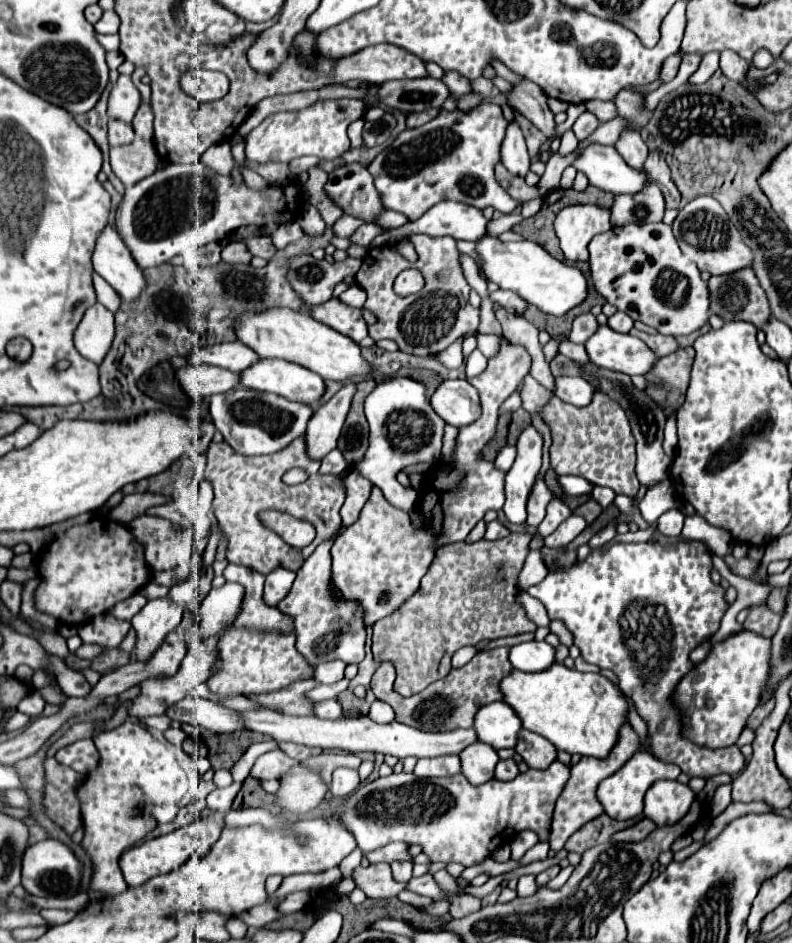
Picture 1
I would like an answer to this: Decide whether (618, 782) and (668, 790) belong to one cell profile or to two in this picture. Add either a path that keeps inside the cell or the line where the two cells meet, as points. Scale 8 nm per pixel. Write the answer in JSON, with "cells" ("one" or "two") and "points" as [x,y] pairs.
{"cells":"two","points":[[643,814],[644,796],[647,789],[655,781],[660,781],[661,779],[677,780]]}

